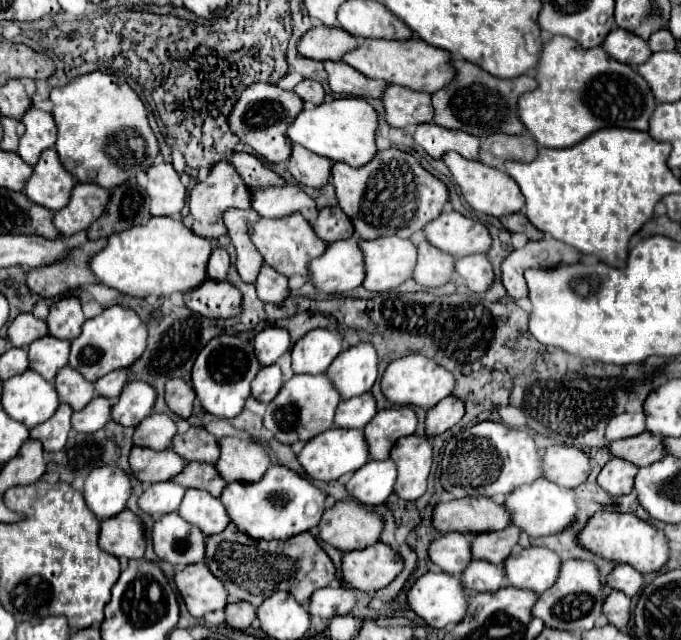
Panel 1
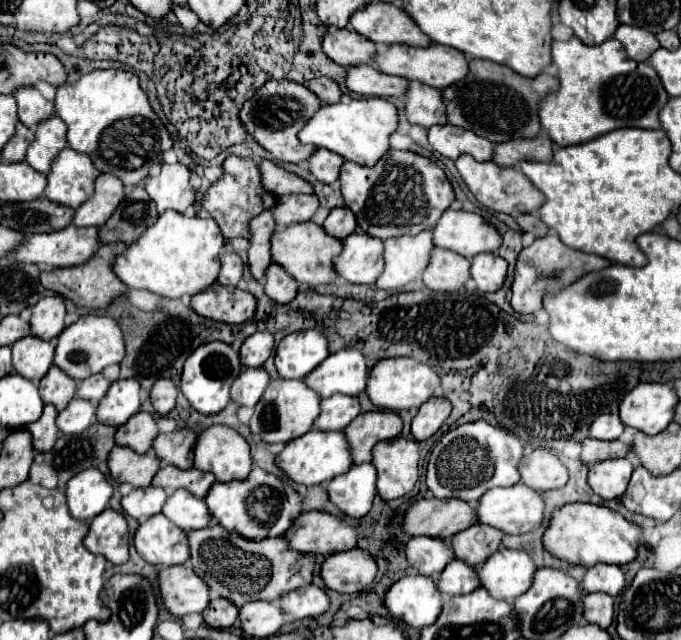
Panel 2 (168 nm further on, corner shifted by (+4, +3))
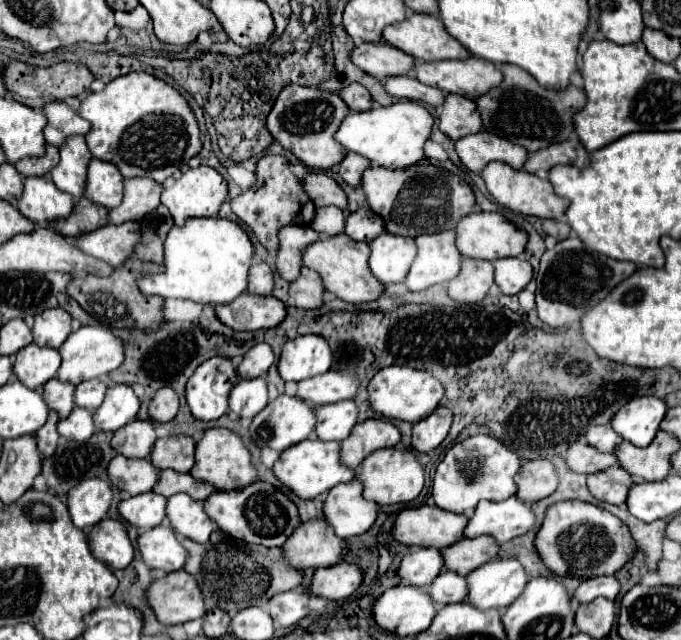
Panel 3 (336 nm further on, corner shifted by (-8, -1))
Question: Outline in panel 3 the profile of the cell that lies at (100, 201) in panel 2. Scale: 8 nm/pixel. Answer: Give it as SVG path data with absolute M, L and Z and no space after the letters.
M134 177L124 181L124 199L118 207L108 211L108 223L120 225L126 221L138 221L146 213L158 207L162 185L146 177Z

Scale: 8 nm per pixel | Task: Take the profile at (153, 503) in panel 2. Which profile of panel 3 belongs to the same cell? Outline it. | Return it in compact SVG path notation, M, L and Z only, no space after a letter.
M140 493L128 497L118 505L120 515L140 531L148 531L166 521L166 497L150 493Z

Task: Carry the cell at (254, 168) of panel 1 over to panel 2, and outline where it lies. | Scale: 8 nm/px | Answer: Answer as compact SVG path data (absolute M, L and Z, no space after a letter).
M272 161L260 163L260 173L264 177L264 187L276 195L292 195L292 193L314 193L314 187L302 177L278 167Z

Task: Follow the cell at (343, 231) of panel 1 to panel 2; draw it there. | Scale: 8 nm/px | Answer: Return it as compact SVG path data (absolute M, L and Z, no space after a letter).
M348 207L332 209L324 221L326 233L336 239L346 239L348 235L352 235L356 231L356 227L358 227L356 217L352 215L352 211L348 211Z

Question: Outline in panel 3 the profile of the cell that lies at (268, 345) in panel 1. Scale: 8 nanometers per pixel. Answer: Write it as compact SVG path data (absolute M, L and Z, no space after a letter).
M258 343L242 357L242 361L238 365L240 379L260 377L260 375L264 375L270 369L272 363L274 363L272 347L268 343Z

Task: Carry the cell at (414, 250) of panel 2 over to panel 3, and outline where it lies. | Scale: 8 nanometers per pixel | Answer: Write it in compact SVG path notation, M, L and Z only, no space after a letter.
M440 231L434 235L420 235L416 241L416 259L406 275L404 285L410 291L422 291L436 283L446 283L460 271L460 259L454 241L456 231Z

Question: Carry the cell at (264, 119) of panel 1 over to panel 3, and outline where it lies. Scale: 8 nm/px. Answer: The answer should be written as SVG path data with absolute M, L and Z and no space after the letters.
M288 85L278 95L270 115L266 117L266 129L286 151L294 153L310 169L332 169L338 165L346 151L340 143L334 141L334 133L340 127L348 105L336 93L326 93L318 87Z

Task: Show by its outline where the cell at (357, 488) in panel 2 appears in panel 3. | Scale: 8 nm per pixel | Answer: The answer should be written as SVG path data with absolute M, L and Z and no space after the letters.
M352 479L344 485L336 485L328 491L324 501L324 517L332 525L338 537L352 537L366 533L376 521L376 503L364 499L362 483Z

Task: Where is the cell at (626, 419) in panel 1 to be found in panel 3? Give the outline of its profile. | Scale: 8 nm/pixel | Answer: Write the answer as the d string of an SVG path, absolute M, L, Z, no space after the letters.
M596 425L586 431L586 441L600 451L614 453L622 439L616 435L616 431L612 431L610 425Z

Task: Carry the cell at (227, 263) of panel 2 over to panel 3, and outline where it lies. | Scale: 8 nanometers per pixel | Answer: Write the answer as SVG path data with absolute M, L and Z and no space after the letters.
M252 263L248 271L248 287L246 291L252 295L270 295L272 291L272 271L266 263Z

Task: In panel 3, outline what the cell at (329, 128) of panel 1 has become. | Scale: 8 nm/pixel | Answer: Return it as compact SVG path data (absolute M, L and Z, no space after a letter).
M398 101L388 107L372 107L368 111L356 113L350 111L342 125L338 127L334 139L346 151L358 153L366 157L372 165L380 165L386 169L398 169L418 163L424 157L424 143L430 137L432 115L416 101Z

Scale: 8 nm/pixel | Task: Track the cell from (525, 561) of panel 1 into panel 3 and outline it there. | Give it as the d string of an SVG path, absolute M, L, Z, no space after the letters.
M496 559L472 571L466 579L468 603L480 609L496 607L504 611L520 597L520 591L528 585L530 575L516 559Z

